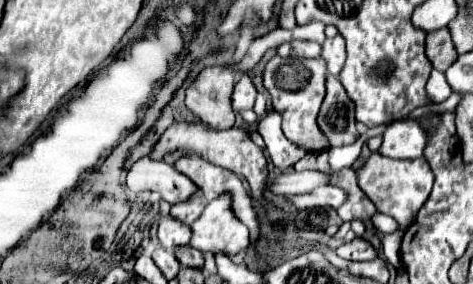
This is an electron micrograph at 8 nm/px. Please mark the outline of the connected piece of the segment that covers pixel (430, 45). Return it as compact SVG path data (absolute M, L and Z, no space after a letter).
M441 28L441 30L427 34L425 54L427 54L429 62L433 62L433 68L439 72L445 72L455 62L457 52L455 52L455 46L451 42L447 28Z

